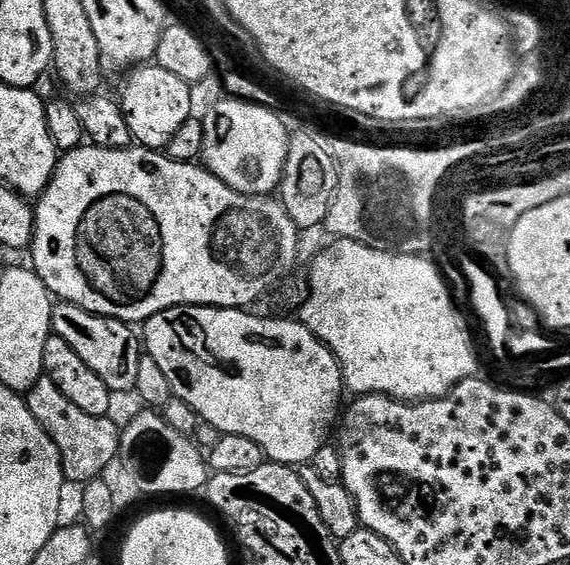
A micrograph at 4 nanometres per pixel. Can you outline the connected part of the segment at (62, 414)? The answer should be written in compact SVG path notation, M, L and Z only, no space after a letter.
M42 377L27 393L27 402L31 409L31 417L39 421L41 428L55 441L55 445L61 454L61 464L66 480L70 484L84 485L92 479L102 478L112 463L118 458L121 450L122 428L117 427L113 417L91 417L91 413L83 413L79 405L71 405L63 393L47 377Z

